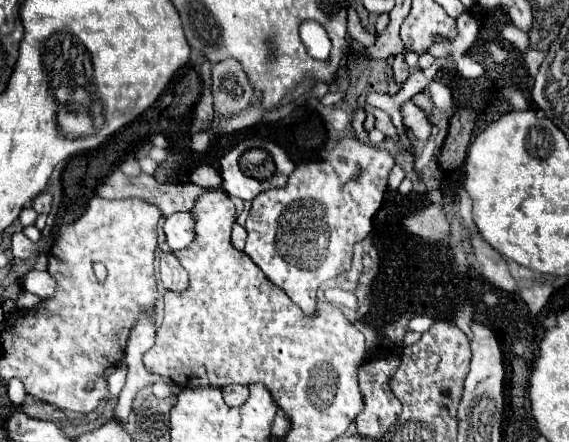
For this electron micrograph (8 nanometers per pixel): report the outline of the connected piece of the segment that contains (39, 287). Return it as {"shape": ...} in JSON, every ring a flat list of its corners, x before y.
{"shape":[[30,269,28,273,24,273,20,279,18,279,18,285,22,291,32,291,34,295,42,297,42,299,48,299,50,295,54,295,56,291,56,283,52,283,54,279,48,275,48,271,36,271,36,269]]}

